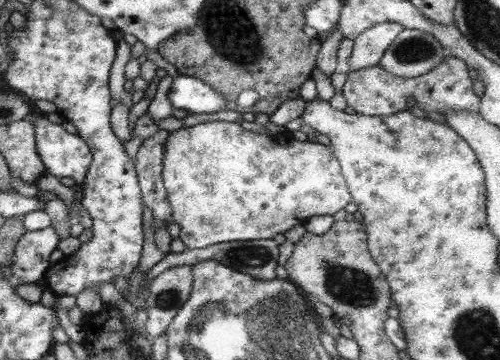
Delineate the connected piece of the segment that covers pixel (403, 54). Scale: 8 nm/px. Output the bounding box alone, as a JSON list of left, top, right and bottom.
[378,29,450,79]

